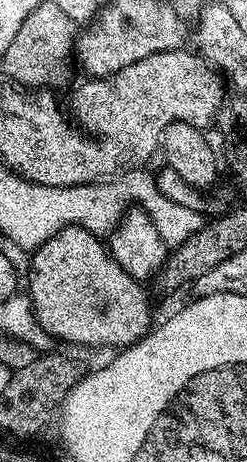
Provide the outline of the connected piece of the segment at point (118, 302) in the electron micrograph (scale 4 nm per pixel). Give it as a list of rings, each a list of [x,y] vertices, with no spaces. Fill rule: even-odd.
[[[64,227],[59,233],[55,233],[55,237],[51,237],[45,242],[42,247],[38,247],[36,251],[32,252],[31,259],[33,264],[30,265],[29,271],[33,276],[29,279],[29,288],[27,288],[27,294],[30,302],[33,303],[33,315],[37,318],[37,323],[41,326],[42,332],[46,336],[54,335],[57,339],[66,339],[69,343],[82,343],[83,346],[89,347],[93,343],[93,331],[97,334],[97,339],[101,343],[121,343],[120,345],[128,345],[137,342],[142,335],[146,334],[150,330],[151,322],[149,323],[149,299],[145,296],[145,291],[138,280],[133,279],[128,275],[120,265],[110,255],[107,250],[106,244],[102,242],[98,236],[91,234],[87,229],[82,227]],[[96,291],[105,291],[101,295],[101,308],[93,315],[93,294]]]

